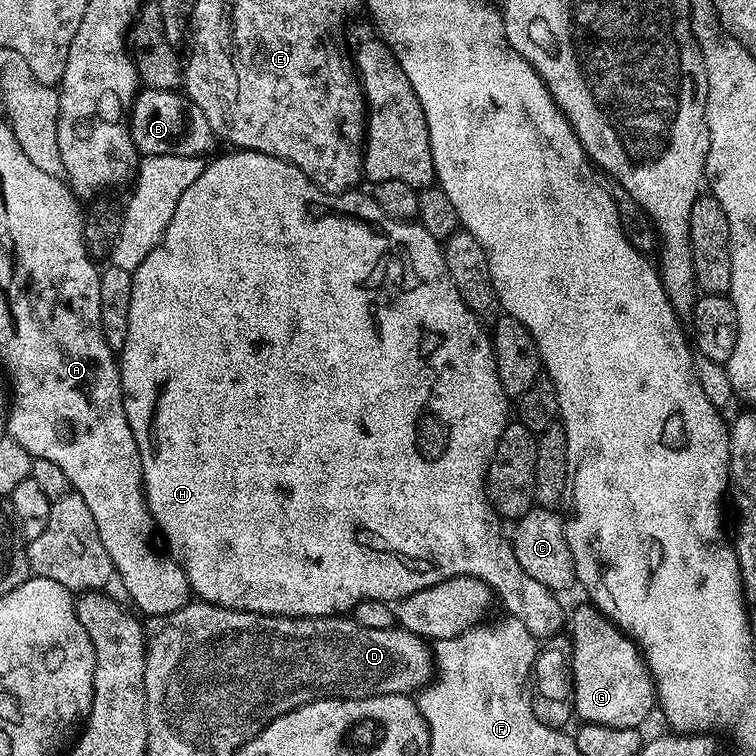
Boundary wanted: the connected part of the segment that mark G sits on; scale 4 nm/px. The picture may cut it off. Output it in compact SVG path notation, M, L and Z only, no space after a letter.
M583 602L576 609L570 612L570 628L572 624L572 640L570 639L570 647L572 649L572 677L574 678L574 712L577 717L585 724L601 724L602 726L614 726L615 728L640 728L643 720L651 714L652 708L657 707L656 683L652 681L652 674L648 670L648 664L644 660L639 648L636 647L635 640L631 636L626 635L609 616L603 616L591 602Z

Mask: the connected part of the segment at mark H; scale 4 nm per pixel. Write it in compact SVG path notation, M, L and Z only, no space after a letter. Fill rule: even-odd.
M228 150L225 156L220 156L217 160L209 159L204 165L202 174L198 174L198 178L194 178L194 182L186 186L182 198L178 198L178 206L174 206L174 216L170 218L170 226L166 226L160 243L150 250L150 254L146 254L142 266L138 266L132 273L126 338L124 347L118 352L120 389L124 395L126 418L130 422L130 430L138 446L144 475L144 497L152 515L152 523L158 529L159 535L160 532L164 535L169 548L167 551L186 574L189 589L208 604L217 604L223 608L233 608L243 612L261 612L267 616L334 616L351 613L355 605L364 599L398 602L418 590L426 590L438 582L455 576L477 576L479 580L491 585L499 603L501 600L508 608L532 608L532 616L523 617L526 630L530 630L532 636L555 637L559 633L556 631L566 624L566 608L564 612L563 606L560 605L561 597L546 586L542 586L542 582L534 582L530 574L526 574L522 566L516 564L512 541L506 532L500 529L501 517L497 516L496 511L492 509L492 503L488 500L486 491L488 464L492 461L492 455L498 446L498 438L502 438L502 430L510 423L510 398L504 393L504 387L498 378L496 355L492 353L492 337L489 329L483 328L480 324L483 324L481 317L474 315L468 309L462 294L458 294L454 286L454 278L450 278L450 270L446 270L446 258L441 241L429 234L419 222L390 218L377 206L371 195L364 193L363 196L360 190L328 192L324 188L319 188L311 178L302 174L302 170L298 170L298 166L277 156L247 150ZM172 228L204 228L204 232L172 232ZM216 228L232 228L232 232L228 232L228 240L232 240L232 260L224 260L224 252L216 256ZM196 236L204 240L204 256L200 256L200 244L192 244L192 248L184 244L184 240L196 240ZM260 288L264 288L264 392L248 392L248 368L244 368L244 356L248 356L248 352L244 352L244 348L248 348L248 340L244 340L244 332L248 332L248 328L244 328L244 324L260 324ZM236 332L240 332L240 352L232 352L232 344L228 344L228 340L232 340ZM232 356L240 356L240 368L232 368L232 364L236 364Z

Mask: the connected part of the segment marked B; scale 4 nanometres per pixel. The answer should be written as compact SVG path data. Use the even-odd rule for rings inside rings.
M141 87L137 91L128 117L128 132L141 157L174 154L175 156L204 156L212 148L214 133L206 114L176 90Z

